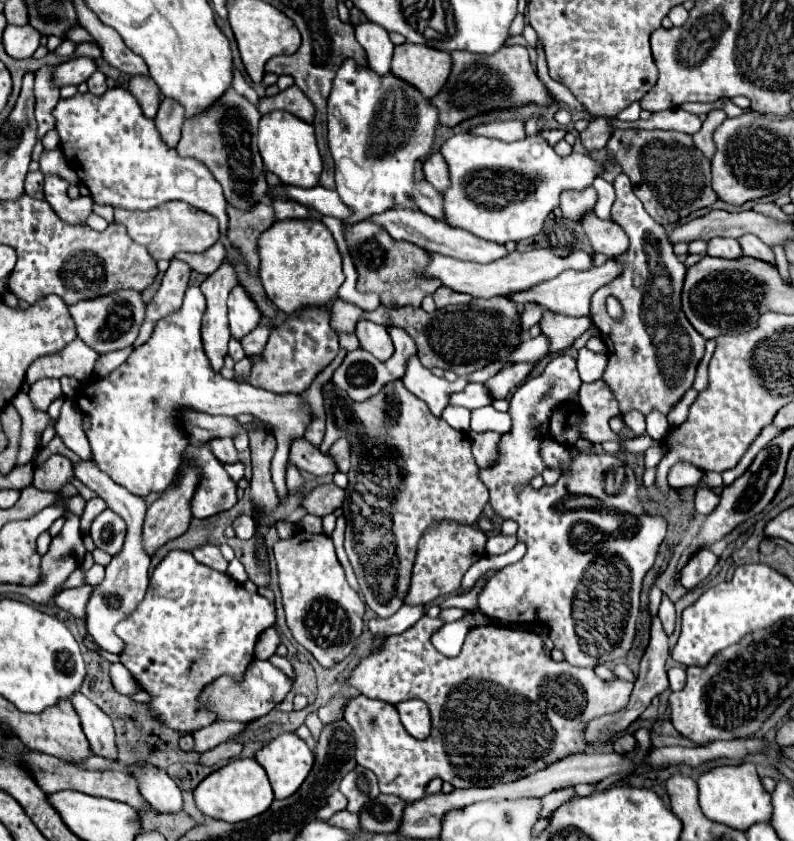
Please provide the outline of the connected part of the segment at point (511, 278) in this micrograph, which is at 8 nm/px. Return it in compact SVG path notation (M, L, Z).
M533 248L527 252L511 252L495 262L489 264L477 264L477 262L461 262L455 258L447 258L441 254L431 254L431 264L427 266L425 274L439 278L443 286L453 288L455 292L465 292L479 298L491 298L499 294L511 294L511 292L523 292L525 288L533 288L535 284L541 284L545 280L551 280L559 276L563 270L587 270L593 266L593 258L585 250L573 250L569 256L557 256L551 248Z

